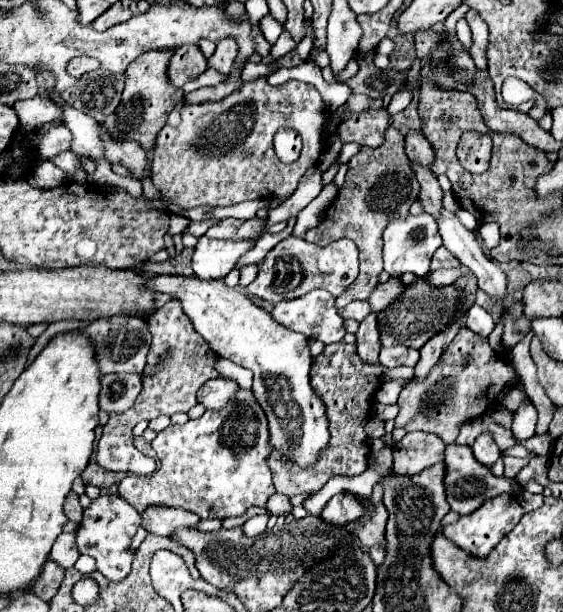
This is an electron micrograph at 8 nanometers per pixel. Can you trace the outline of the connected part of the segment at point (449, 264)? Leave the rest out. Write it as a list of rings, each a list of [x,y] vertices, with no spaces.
[[[441,246],[432,257],[429,273],[431,274],[439,269],[458,267],[459,265],[458,259],[445,246]]]

